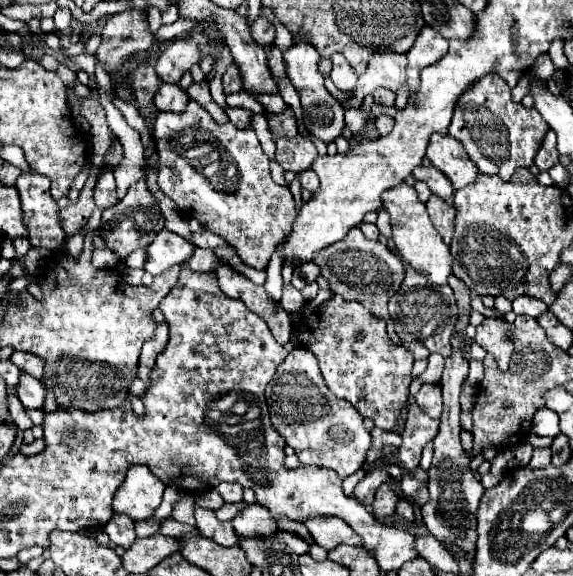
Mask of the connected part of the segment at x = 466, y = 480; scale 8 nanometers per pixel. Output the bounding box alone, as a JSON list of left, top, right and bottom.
[422,331,484,557]

